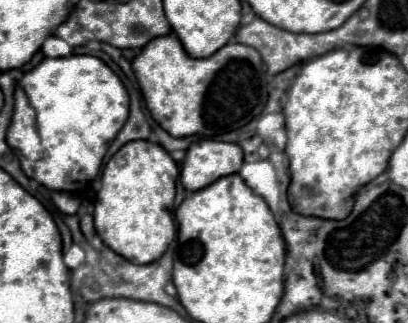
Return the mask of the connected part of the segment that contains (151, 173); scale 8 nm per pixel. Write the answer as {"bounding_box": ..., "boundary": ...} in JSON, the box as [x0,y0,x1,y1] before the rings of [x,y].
{"bounding_box":[93,141,177,265],"boundary":[[[131,141],[123,145],[107,161],[101,175],[101,189],[95,199],[93,219],[103,243],[137,265],[157,261],[177,233],[173,221],[177,177],[177,163],[161,145],[151,141]]]}

